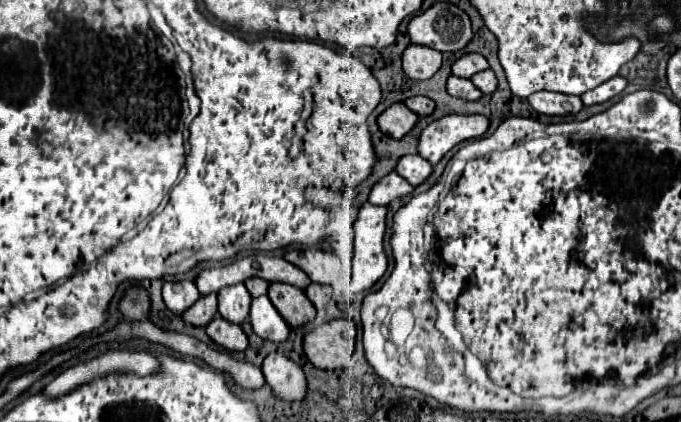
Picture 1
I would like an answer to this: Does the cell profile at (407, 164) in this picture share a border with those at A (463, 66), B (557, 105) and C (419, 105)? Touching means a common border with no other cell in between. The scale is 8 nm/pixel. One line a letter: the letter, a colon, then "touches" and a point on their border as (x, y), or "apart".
A: apart
B: apart
C: apart

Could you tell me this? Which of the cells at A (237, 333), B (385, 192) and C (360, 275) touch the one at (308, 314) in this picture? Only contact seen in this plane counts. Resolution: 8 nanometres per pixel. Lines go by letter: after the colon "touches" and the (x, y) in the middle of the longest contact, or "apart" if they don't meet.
A: apart
B: apart
C: apart

